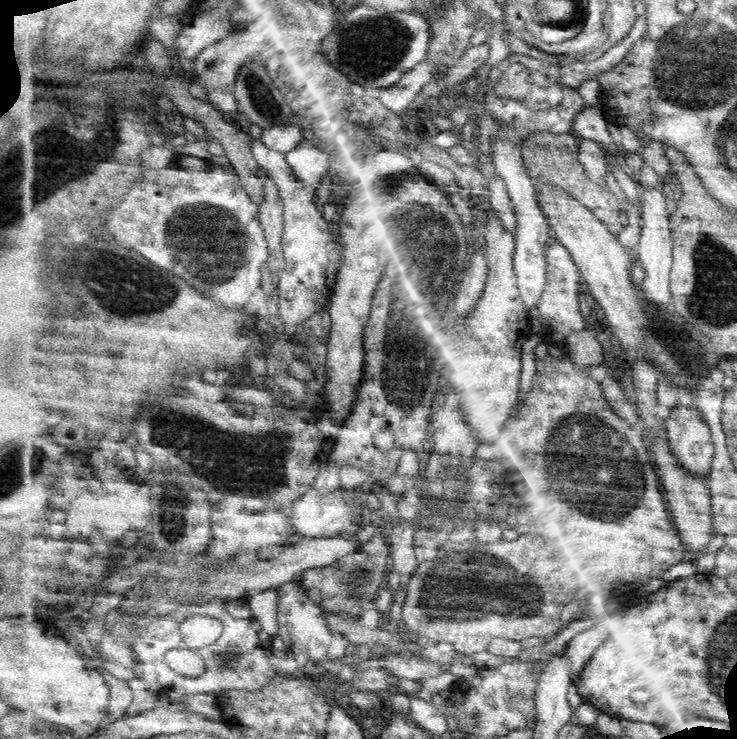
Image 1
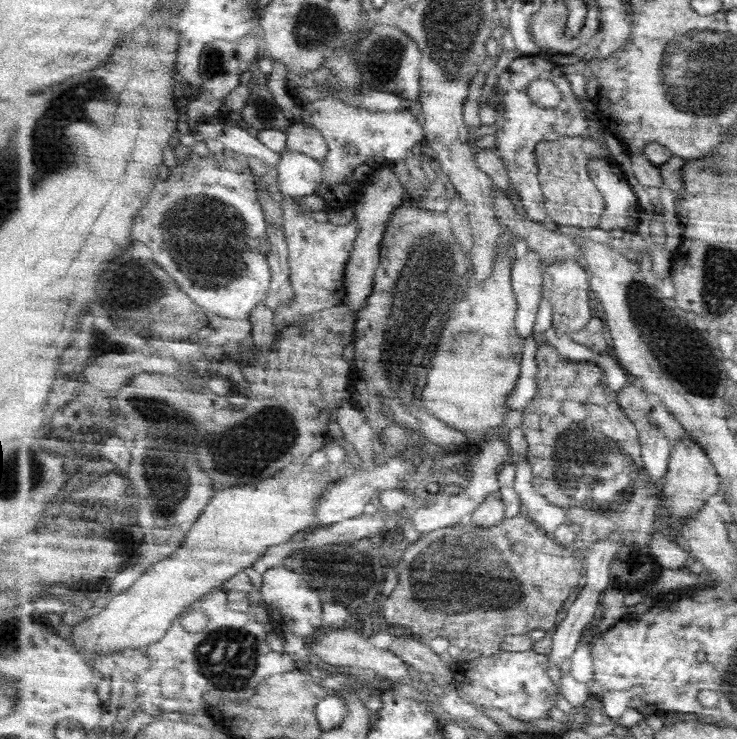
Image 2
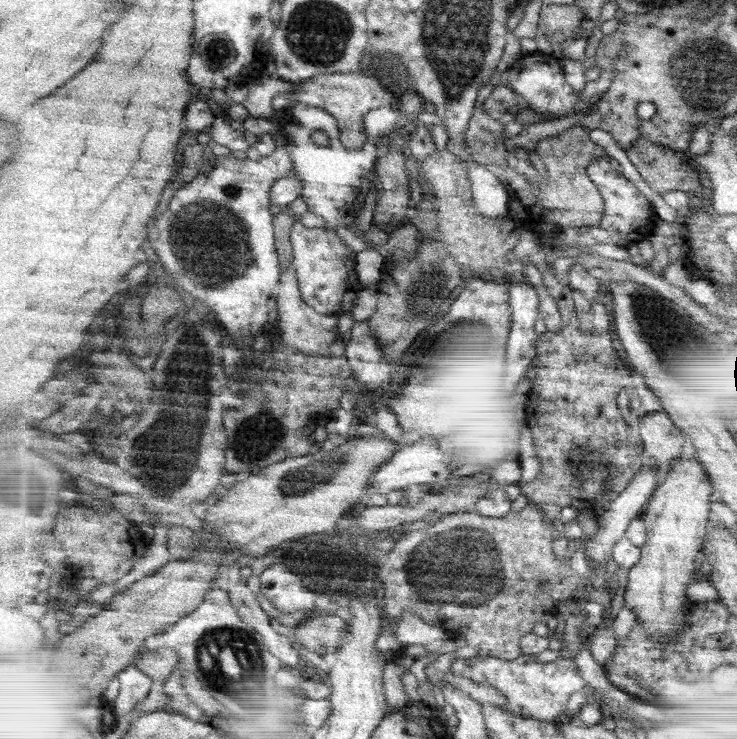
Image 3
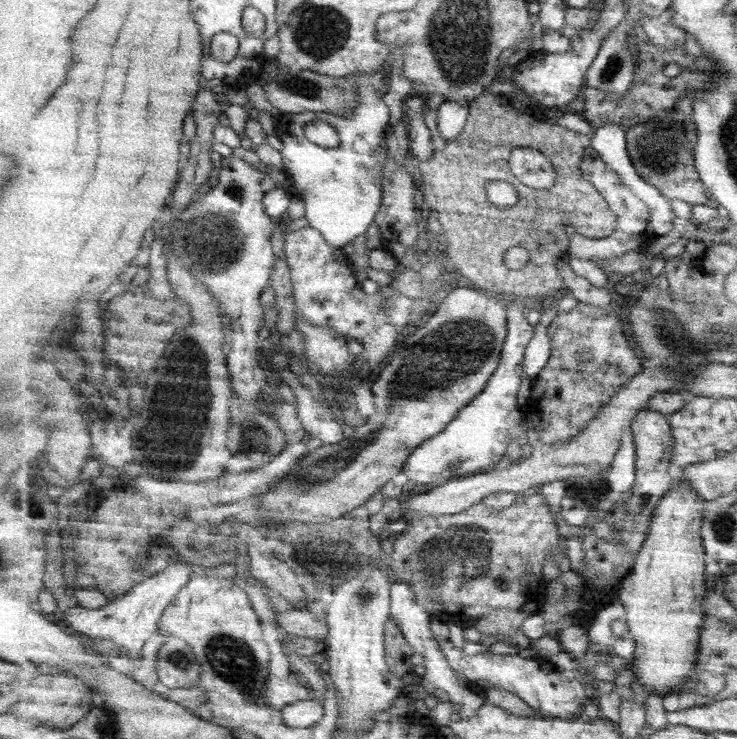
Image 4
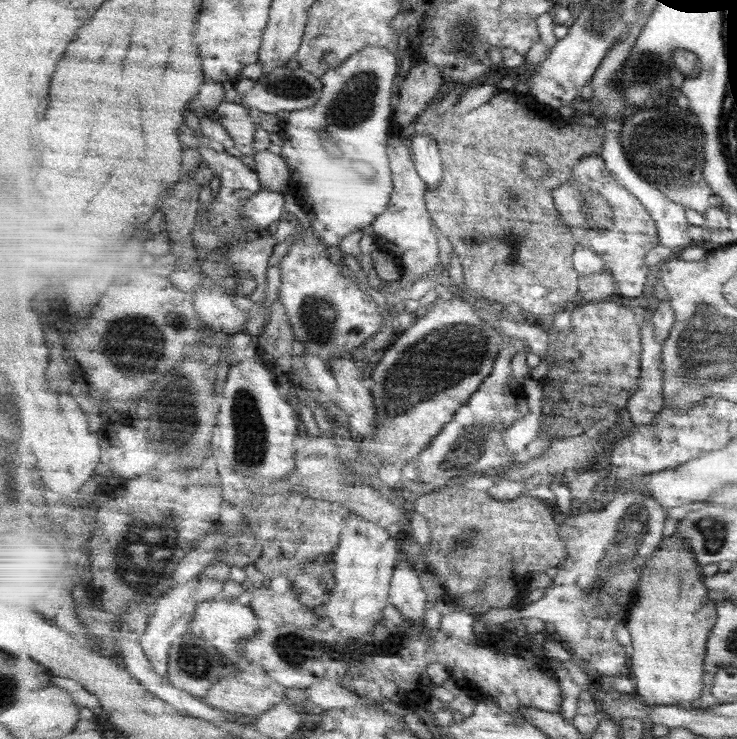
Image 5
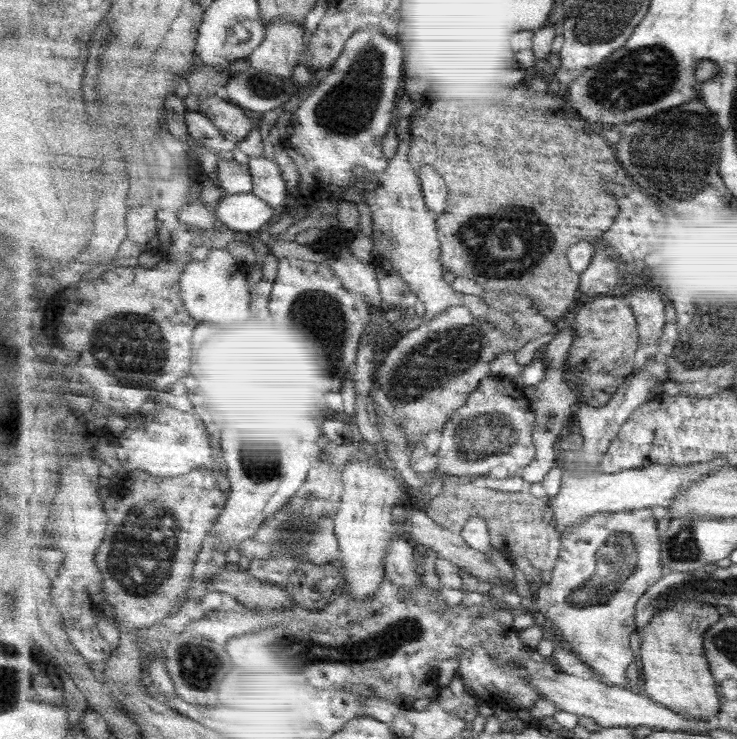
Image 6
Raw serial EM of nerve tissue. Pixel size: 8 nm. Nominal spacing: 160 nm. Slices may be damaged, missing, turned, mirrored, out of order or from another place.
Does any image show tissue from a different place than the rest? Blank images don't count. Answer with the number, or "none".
none

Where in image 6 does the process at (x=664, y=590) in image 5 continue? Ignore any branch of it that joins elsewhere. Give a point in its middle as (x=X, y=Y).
(x=676, y=674)

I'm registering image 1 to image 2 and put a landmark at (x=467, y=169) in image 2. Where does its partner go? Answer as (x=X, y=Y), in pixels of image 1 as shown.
(x=464, y=163)

